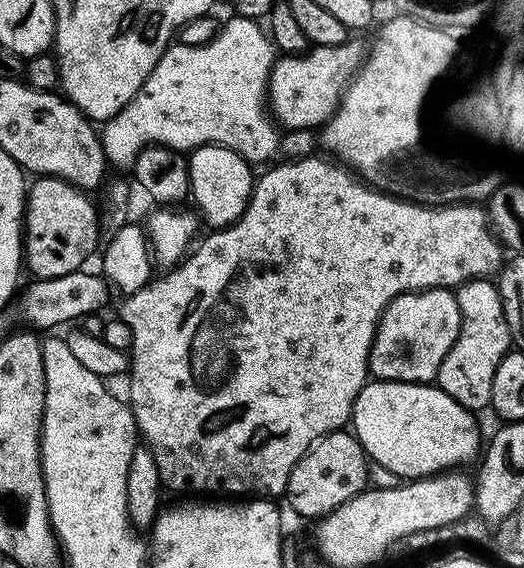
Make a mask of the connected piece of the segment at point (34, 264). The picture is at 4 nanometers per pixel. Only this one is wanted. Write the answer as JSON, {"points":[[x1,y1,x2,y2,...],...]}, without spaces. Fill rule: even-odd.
{"points":[[39,177,35,184,28,186,25,191,25,210,23,213,23,258,25,267,32,271,35,279,52,279,65,277,65,273,73,273,84,266,87,254,95,247,95,238,101,235,99,216,94,202,89,200,88,192,81,191,64,179]]}

